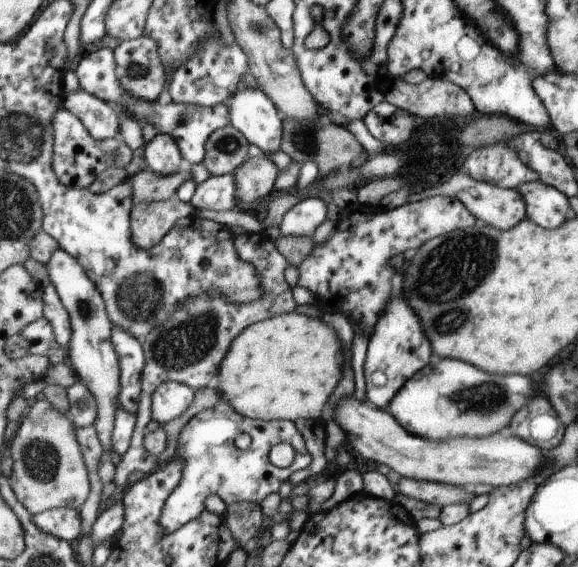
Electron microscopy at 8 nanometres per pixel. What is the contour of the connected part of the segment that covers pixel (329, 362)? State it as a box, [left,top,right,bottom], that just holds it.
[212,313,344,421]

